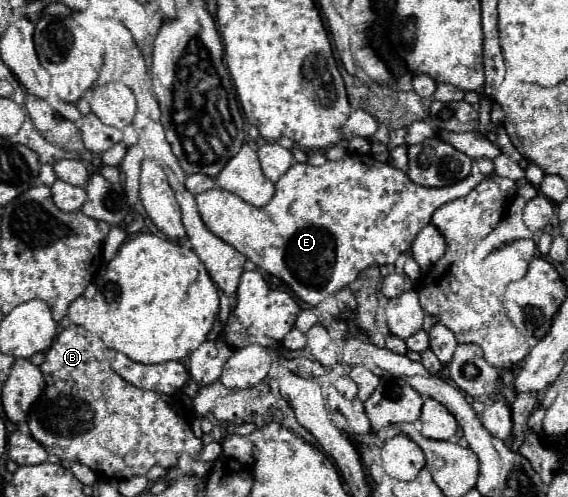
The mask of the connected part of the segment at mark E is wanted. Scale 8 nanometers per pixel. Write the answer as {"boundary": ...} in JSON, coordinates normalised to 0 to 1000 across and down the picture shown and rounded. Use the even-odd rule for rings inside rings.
{"boundary":[[[616,308],[602,320],[574,324],[563,336],[518,328],[482,368],[486,388],[465,416],[447,416],[426,404],[419,392],[384,376],[345,392],[345,408],[363,457],[377,473],[433,513],[444,529],[451,529],[454,541],[486,553],[496,569],[507,573],[514,594],[556,618],[595,581],[613,577],[641,541],[673,533],[690,537],[701,513],[722,501],[732,469],[757,449],[757,437],[771,416],[824,392],[856,356],[859,352],[842,344],[792,376],[743,376],[725,368],[704,336],[683,324],[662,324],[655,316],[641,316],[637,308]]]}

